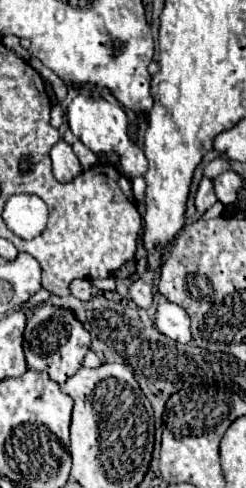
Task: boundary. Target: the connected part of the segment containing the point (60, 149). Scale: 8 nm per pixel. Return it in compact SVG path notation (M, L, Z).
M59 141L51 149L51 161L53 161L53 175L59 183L71 183L77 175L83 173L77 155L73 153L71 145L67 145L65 141Z

